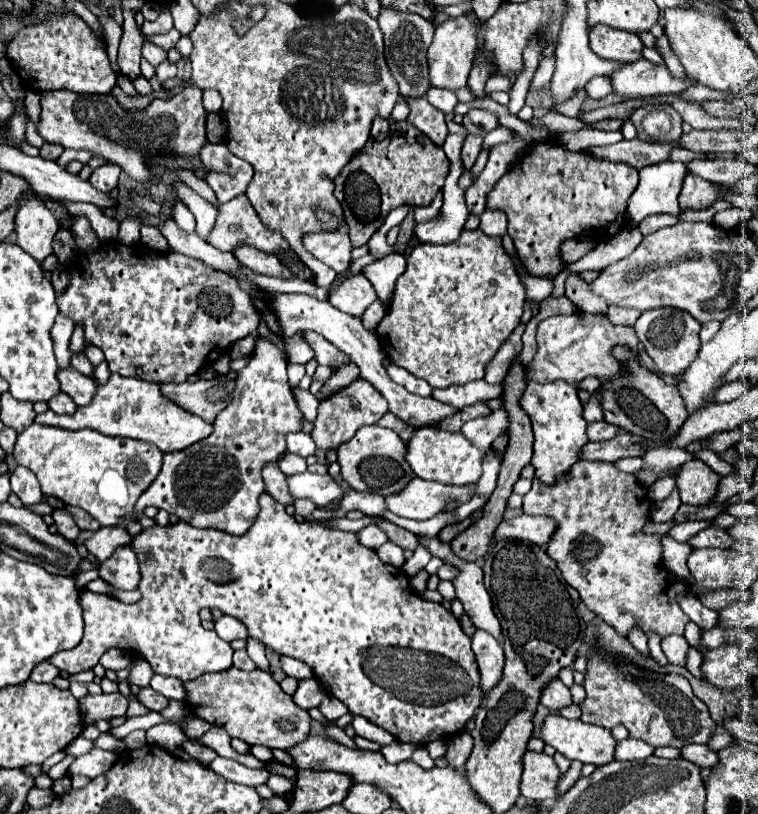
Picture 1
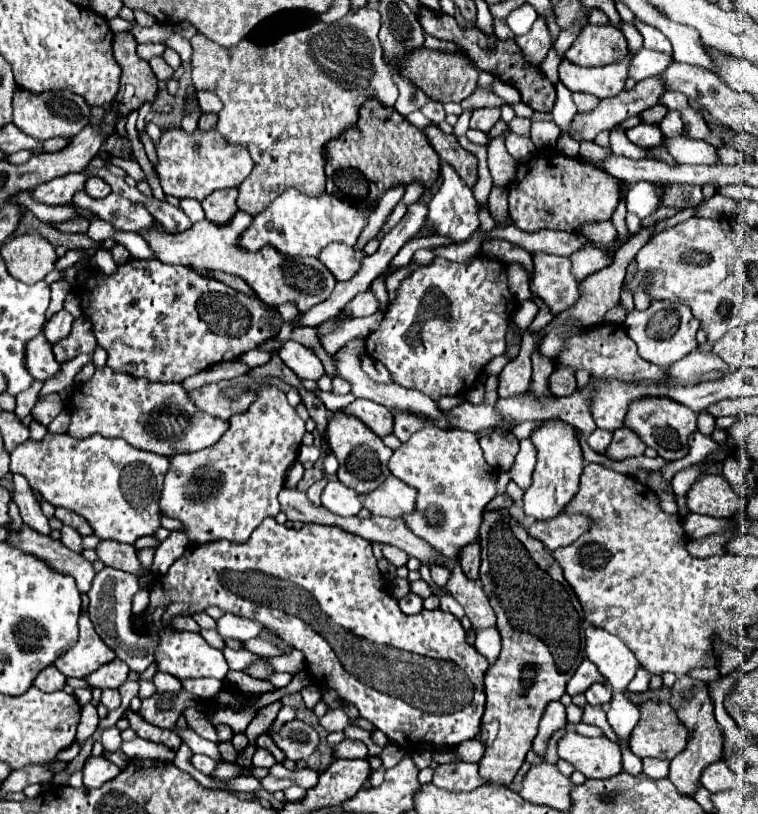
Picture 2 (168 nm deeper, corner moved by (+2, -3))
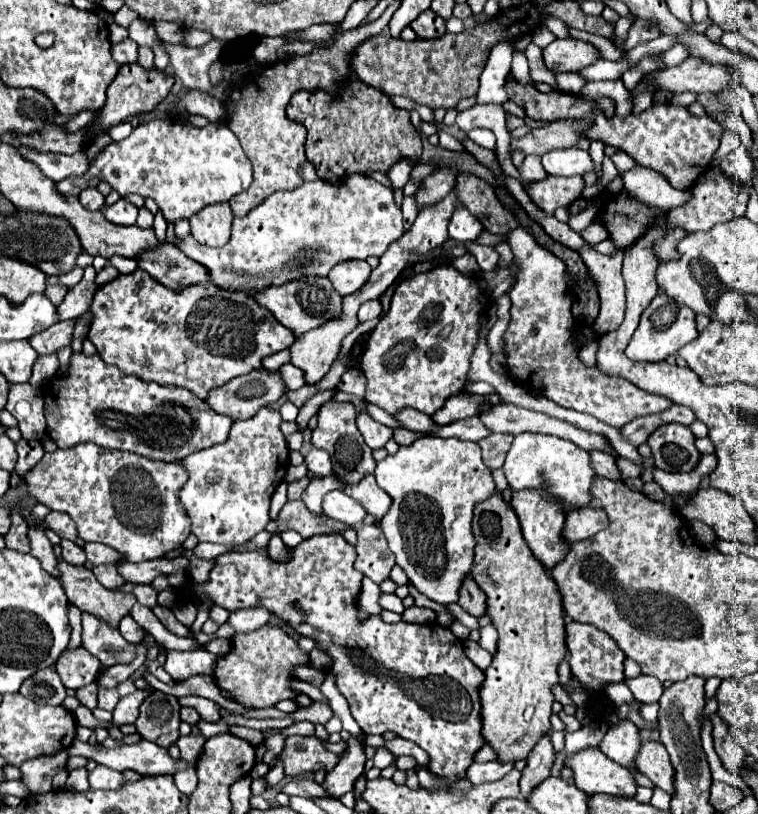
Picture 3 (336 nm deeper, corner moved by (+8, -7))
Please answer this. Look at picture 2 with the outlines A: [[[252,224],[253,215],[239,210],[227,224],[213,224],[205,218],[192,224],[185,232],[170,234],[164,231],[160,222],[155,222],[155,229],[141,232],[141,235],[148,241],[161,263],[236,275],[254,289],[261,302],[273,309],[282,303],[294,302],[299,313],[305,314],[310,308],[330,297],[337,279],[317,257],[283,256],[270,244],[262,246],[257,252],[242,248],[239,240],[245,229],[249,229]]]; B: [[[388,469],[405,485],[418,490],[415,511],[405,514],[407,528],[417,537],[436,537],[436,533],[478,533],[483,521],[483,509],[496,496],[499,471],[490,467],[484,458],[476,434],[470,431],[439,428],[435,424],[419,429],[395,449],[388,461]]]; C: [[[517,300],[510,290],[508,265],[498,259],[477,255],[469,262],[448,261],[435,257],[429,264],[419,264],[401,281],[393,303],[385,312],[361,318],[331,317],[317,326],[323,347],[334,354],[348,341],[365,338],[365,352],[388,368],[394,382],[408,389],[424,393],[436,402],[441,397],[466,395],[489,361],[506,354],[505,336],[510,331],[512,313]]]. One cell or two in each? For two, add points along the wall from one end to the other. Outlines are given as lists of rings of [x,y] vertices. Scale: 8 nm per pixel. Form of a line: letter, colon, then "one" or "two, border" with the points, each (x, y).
A: one
B: one
C: two, border (383, 312), (377, 328), (365, 338)

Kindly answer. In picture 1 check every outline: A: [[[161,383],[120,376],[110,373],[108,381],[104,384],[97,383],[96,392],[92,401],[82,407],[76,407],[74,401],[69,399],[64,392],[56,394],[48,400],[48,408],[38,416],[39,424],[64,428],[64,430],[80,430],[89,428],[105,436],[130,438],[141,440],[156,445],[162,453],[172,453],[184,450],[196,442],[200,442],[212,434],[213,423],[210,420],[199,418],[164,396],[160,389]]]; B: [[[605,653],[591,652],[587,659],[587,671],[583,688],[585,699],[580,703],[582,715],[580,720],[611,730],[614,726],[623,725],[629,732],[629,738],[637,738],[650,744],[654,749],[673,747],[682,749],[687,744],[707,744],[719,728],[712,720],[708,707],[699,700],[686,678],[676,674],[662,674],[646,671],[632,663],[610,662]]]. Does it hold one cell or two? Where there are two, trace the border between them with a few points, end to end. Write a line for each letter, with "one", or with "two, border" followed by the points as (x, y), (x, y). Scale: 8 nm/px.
A: two, border (77, 407), (73, 412), (66, 414), (55, 413), (49, 409)
B: one

